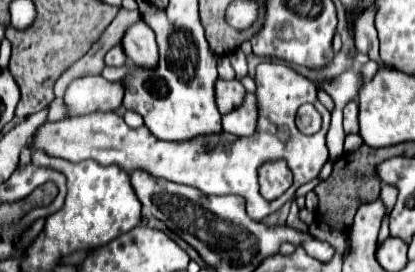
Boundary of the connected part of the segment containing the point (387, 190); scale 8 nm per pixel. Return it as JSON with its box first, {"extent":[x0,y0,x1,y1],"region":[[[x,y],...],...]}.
{"extent":[380,185,398,211],"region":[[[382,185],[382,193],[380,193],[380,197],[382,197],[382,201],[386,203],[388,211],[392,209],[392,205],[394,205],[394,201],[396,201],[396,195],[398,195],[396,185]]]}

